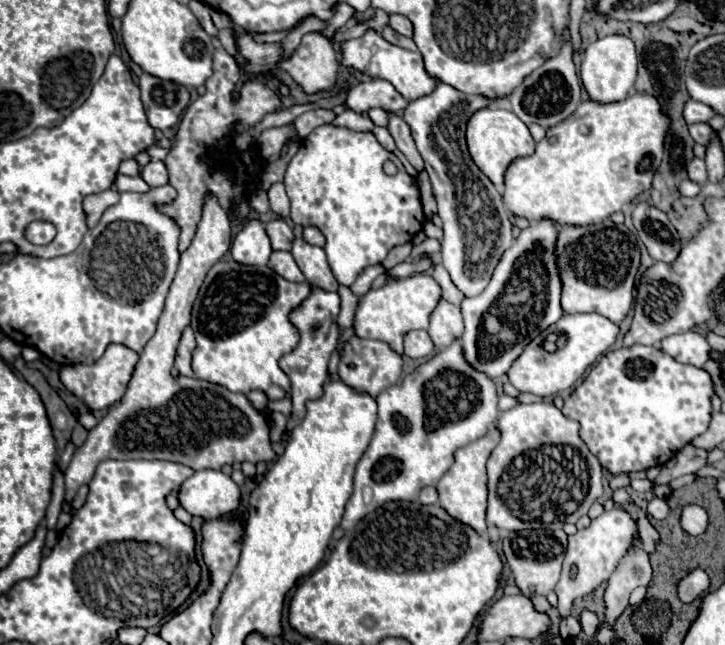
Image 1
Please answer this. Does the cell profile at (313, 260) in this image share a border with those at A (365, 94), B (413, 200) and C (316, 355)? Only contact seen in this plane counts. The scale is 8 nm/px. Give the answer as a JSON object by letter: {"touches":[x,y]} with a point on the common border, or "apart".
{"A":"apart","B":{"touches":[330,266]},"C":{"touches":[324,289]}}

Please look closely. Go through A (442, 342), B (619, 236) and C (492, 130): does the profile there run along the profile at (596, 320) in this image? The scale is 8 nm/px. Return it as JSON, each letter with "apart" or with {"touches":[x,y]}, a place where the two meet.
{"A":"apart","B":{"touches":[592,312]},"C":"apart"}

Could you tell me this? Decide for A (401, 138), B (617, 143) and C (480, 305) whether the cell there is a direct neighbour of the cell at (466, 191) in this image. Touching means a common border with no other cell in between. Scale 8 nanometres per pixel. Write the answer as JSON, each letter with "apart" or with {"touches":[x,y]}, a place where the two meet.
{"A":{"touches":[413,140]},"B":{"touches":[504,202]},"C":{"touches":[492,271]}}

